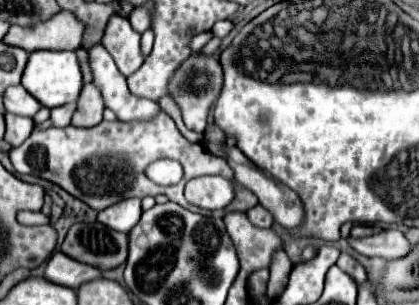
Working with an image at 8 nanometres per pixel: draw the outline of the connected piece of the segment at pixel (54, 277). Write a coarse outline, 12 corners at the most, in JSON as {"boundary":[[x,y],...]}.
{"boundary":[[60,251],[48,259],[44,279],[78,289],[82,279],[98,279],[86,267]]}

